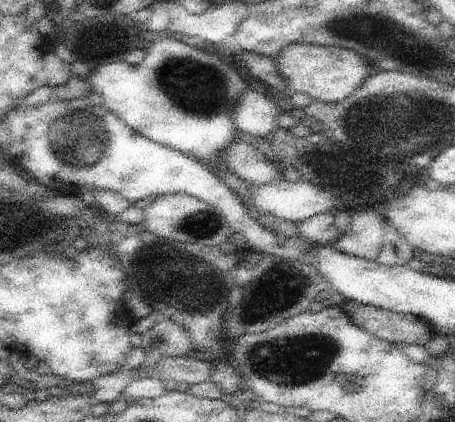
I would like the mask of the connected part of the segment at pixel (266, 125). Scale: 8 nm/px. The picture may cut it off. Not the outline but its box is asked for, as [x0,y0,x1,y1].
[232,88,282,136]

